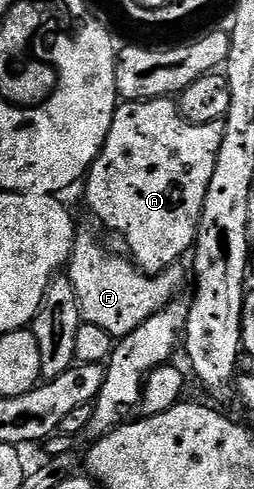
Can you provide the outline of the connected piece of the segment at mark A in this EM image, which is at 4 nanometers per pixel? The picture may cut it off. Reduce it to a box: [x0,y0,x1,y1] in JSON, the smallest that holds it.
[83,97,224,275]

